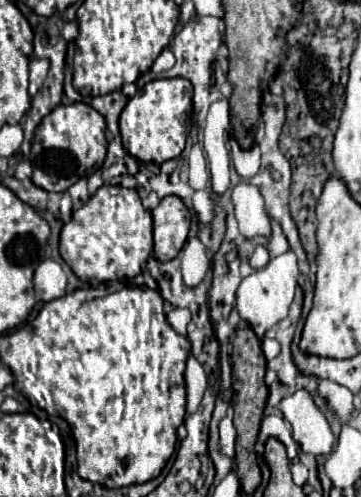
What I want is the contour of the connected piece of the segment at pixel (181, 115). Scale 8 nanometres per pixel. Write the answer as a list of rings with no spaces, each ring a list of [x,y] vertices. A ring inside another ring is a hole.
[[[163,78],[145,84],[141,94],[135,94],[121,112],[121,138],[123,148],[141,162],[165,162],[177,158],[187,140],[187,130],[193,112],[193,90],[185,78]]]

